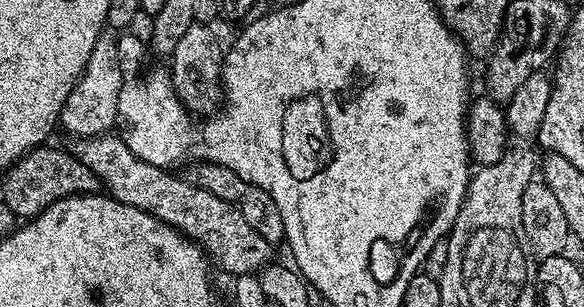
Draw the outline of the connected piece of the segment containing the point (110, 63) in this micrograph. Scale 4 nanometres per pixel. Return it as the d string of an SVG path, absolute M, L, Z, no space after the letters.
M101 34L94 50L90 50L90 62L86 62L86 70L80 75L74 90L70 90L70 98L66 98L60 111L59 127L65 128L72 138L103 136L116 128L120 92L124 89L126 79L126 73L120 69L120 60L122 64L122 52L120 54L116 49L115 42L108 34Z

